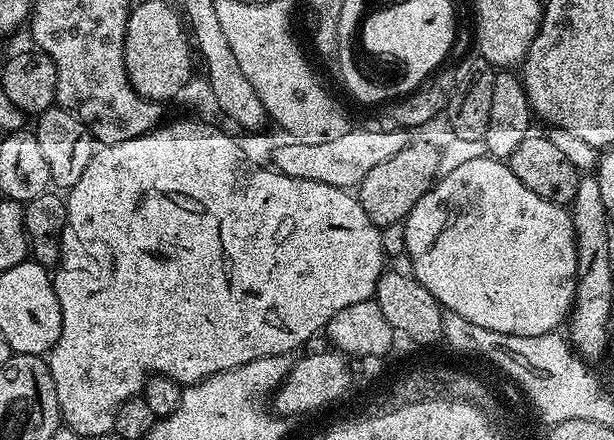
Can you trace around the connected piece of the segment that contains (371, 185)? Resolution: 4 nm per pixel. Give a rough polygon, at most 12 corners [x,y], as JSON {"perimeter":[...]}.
{"perimeter":[[413,140],[357,186],[366,215],[401,224],[435,184],[440,153]]}

